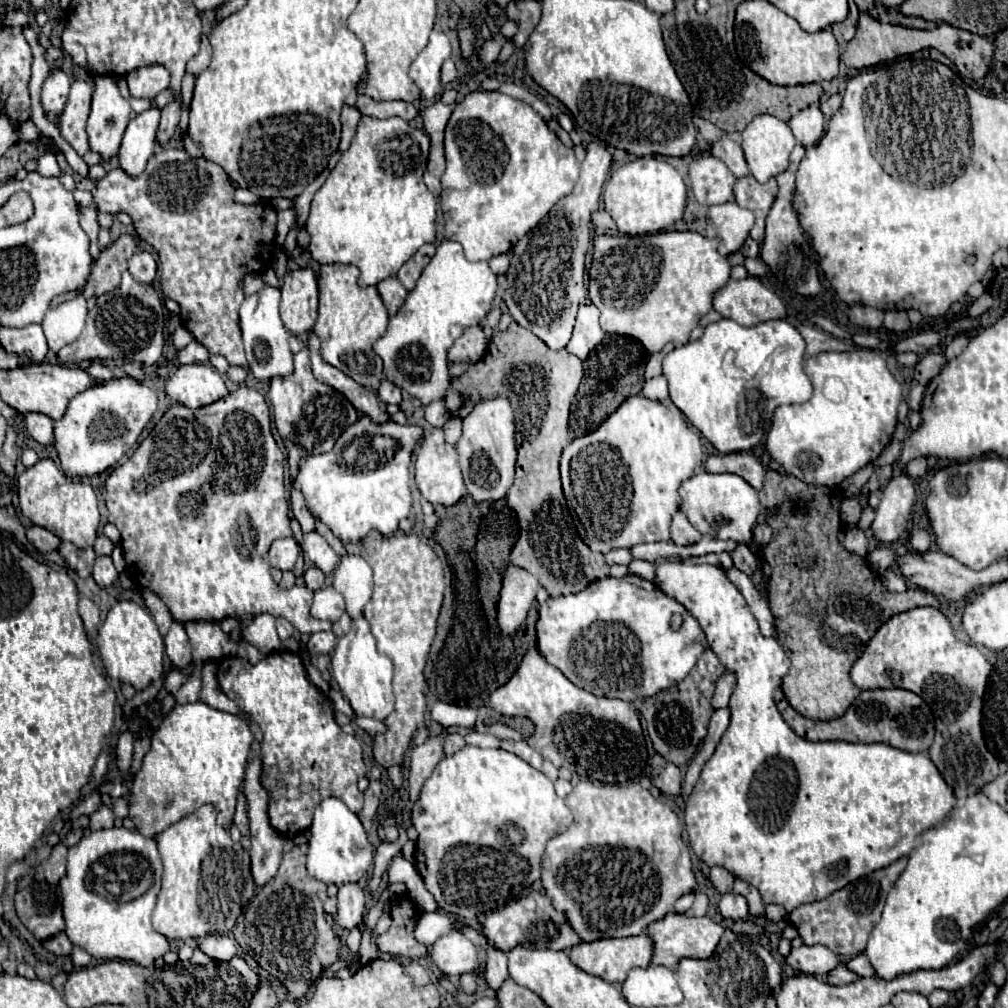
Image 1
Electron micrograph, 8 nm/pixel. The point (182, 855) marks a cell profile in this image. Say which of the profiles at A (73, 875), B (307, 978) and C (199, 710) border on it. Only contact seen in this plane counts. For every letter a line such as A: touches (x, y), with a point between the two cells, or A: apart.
A: touches (158, 894)
B: touches (242, 908)
C: touches (192, 813)

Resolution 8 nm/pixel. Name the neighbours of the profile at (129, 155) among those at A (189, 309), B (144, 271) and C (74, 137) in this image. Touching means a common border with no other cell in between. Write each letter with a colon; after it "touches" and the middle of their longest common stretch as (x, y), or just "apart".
A: touches (144, 168)
B: apart
C: apart

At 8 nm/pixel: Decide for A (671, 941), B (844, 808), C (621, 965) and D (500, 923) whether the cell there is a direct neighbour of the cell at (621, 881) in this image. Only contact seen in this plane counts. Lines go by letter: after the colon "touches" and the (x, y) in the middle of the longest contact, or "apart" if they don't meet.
A: touches (658, 919)
B: touches (689, 845)
C: touches (614, 937)
D: touches (564, 916)

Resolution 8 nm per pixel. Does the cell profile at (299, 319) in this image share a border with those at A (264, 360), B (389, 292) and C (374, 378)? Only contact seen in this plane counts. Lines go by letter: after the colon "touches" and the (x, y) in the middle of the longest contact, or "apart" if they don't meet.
A: touches (280, 314)
B: apart
C: touches (318, 298)

